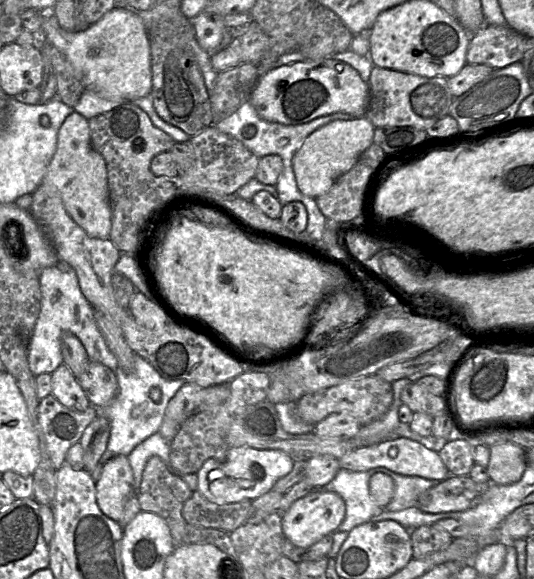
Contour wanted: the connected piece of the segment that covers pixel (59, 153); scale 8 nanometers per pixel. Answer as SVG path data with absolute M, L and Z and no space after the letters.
M73 112L60 127L57 149L44 181L57 188L66 211L88 235L109 237L112 224L107 167L103 157L92 146L89 122L81 114Z

